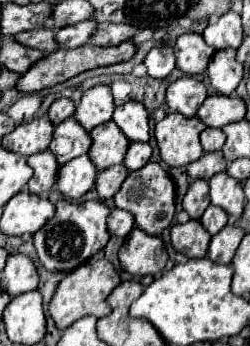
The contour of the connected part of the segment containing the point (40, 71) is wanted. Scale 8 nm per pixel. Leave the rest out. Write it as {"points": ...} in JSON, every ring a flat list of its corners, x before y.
{"points":[[125,41,123,45,117,47,91,47,91,45,83,45,77,49,59,49,51,55,45,55,43,59,35,61,35,65,29,67,29,71,25,73,25,77,21,75,21,79,17,81,17,89,21,93,39,93,41,89,49,89,55,83,63,83,83,71,95,69,95,67,103,67,103,65,115,65,121,61,127,61,135,55,135,45,131,41]]}

